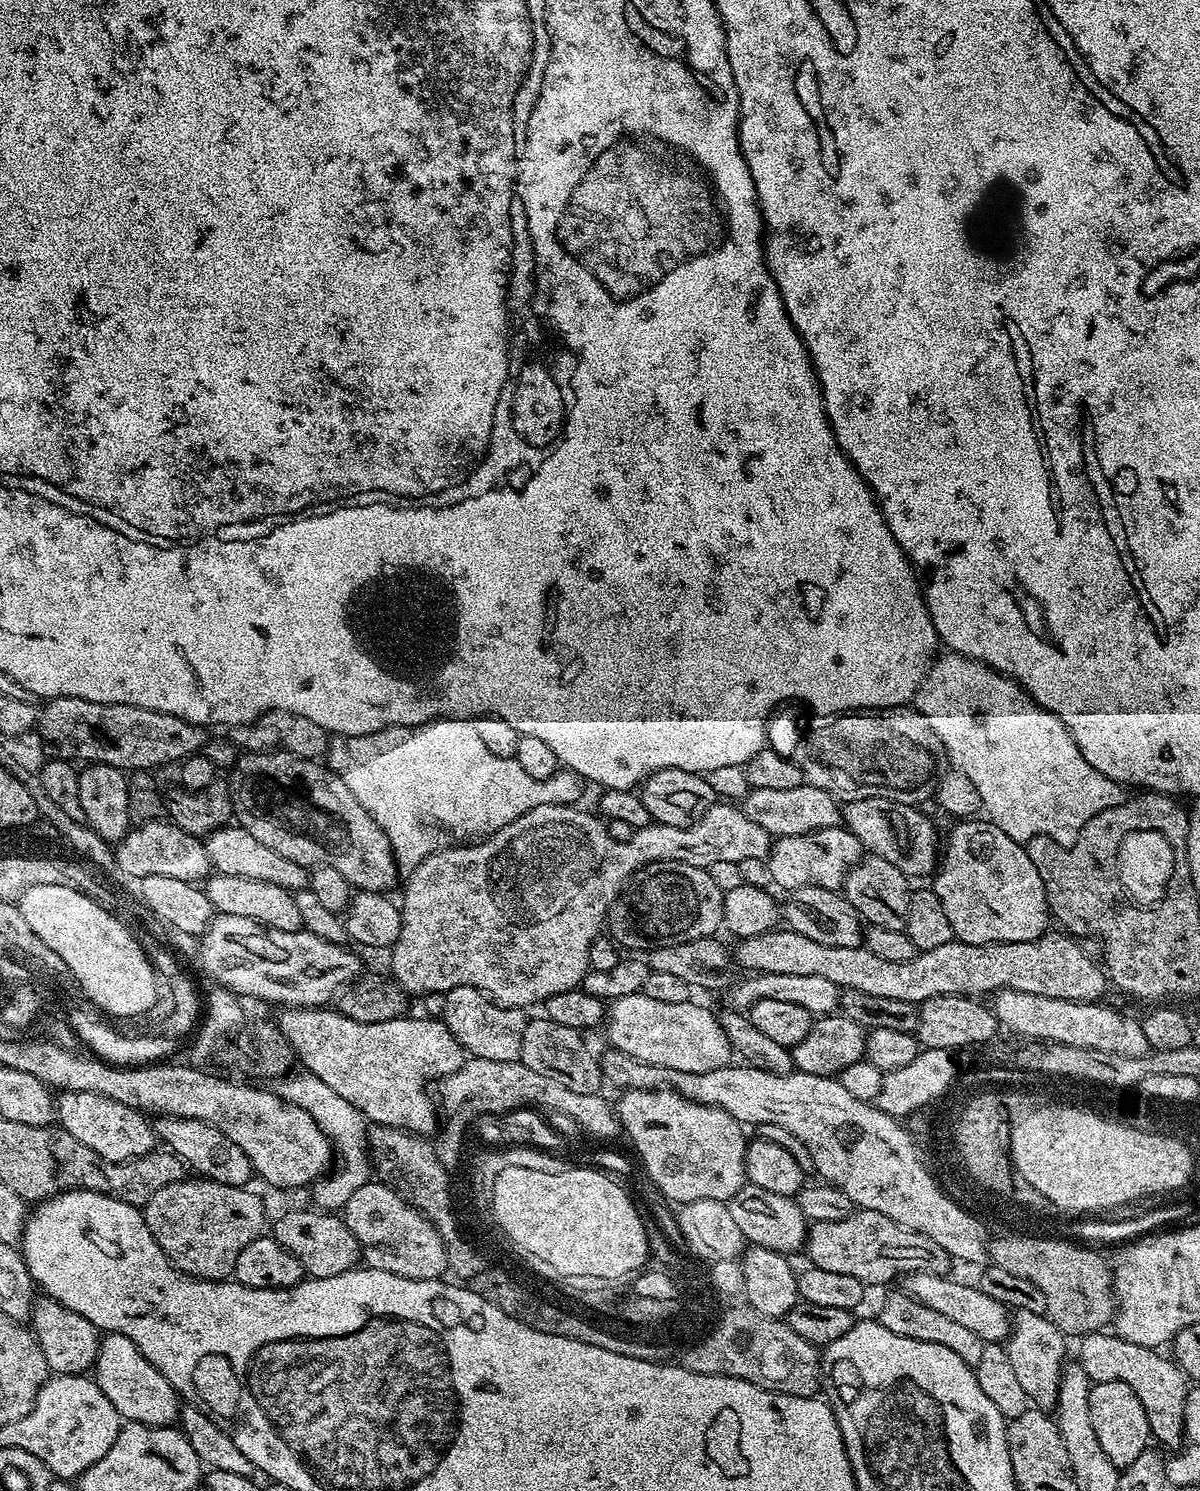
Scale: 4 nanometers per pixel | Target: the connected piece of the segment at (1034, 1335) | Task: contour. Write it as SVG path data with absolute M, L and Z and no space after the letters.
M1019 1310L1011 1317L1010 1331L1006 1341L1010 1366L1014 1369L1022 1390L1026 1390L1029 1401L1041 1410L1051 1409L1056 1399L1060 1397L1060 1379L1063 1378L1066 1367L1064 1355L1068 1352L1067 1343L1069 1344L1069 1341L1064 1333L1058 1330L1058 1326L1054 1326L1054 1322L1049 1320L1047 1315L1039 1316L1030 1314L1030 1310Z

